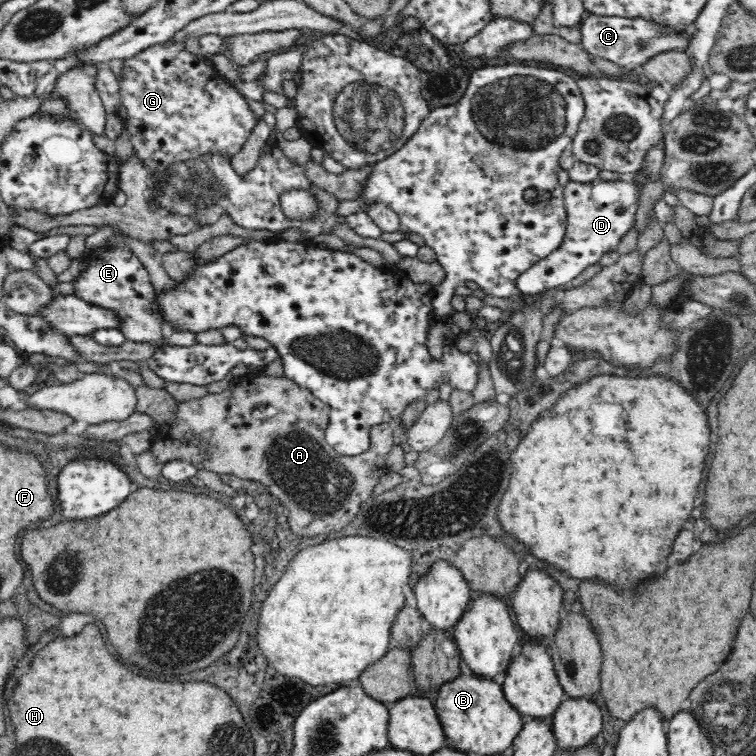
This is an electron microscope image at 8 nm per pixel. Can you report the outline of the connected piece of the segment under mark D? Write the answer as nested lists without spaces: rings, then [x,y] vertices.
[[[663,141],[650,147],[650,150],[644,155],[642,168],[637,172],[640,176],[638,181],[632,181],[631,177],[617,181],[604,181],[601,178],[596,178],[588,183],[568,181],[563,186],[563,204],[567,214],[564,240],[554,252],[550,252],[546,258],[534,263],[534,266],[518,276],[516,288],[520,295],[534,295],[564,285],[566,282],[574,280],[576,276],[580,276],[588,266],[599,262],[605,252],[615,250],[622,236],[632,228],[632,224],[635,222],[636,210],[638,210],[636,202],[638,202],[640,188],[653,183],[654,178],[661,174],[664,152]]]

